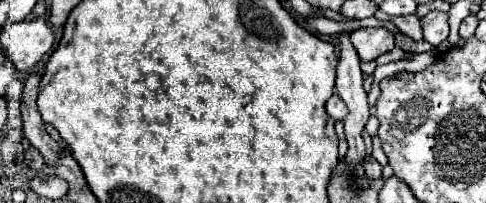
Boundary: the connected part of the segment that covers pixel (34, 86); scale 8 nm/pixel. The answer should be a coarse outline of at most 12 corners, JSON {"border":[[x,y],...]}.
{"border":[[41,72],[23,90],[23,134],[47,164],[55,166],[61,146],[45,132],[37,110]]}

